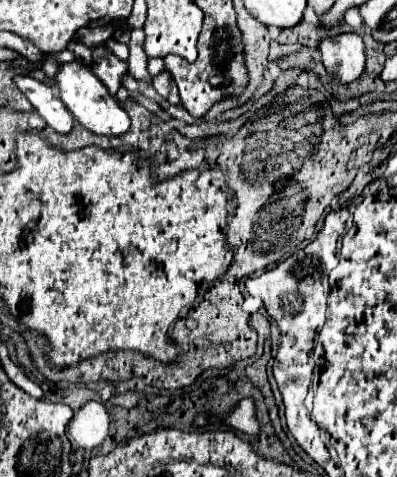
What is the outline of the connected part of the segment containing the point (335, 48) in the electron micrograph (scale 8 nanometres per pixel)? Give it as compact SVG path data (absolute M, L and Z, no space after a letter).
M354 31L320 39L318 51L322 53L324 67L344 85L358 79L364 71L364 43Z

